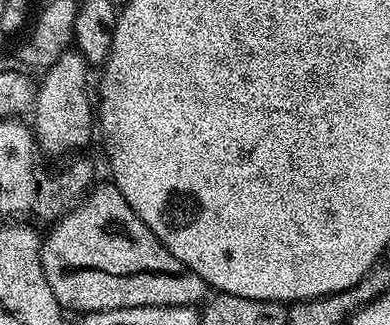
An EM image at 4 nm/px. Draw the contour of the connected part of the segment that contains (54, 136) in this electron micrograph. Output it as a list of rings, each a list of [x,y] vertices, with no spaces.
[[[70,48],[58,60],[44,70],[42,82],[37,83],[32,103],[32,129],[38,149],[46,154],[70,154],[73,150],[82,150],[96,134],[96,110],[92,105],[92,94],[86,91],[86,70],[88,64],[83,61],[77,49]]]

